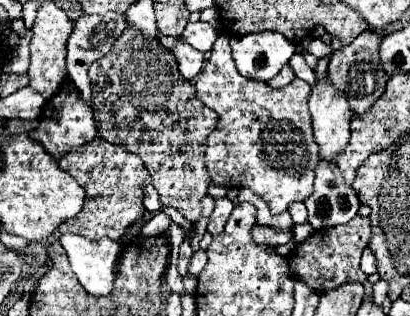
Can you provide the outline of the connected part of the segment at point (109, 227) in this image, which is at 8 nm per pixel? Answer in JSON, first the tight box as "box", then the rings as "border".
{"box":[59,139,151,241],"border":[[[93,139],[91,143],[67,153],[59,161],[59,165],[85,189],[85,205],[81,213],[69,223],[63,223],[59,227],[59,233],[77,233],[87,239],[109,237],[119,241],[127,227],[141,219],[145,211],[141,185],[145,181],[151,181],[151,175],[137,155],[103,139]]]}

